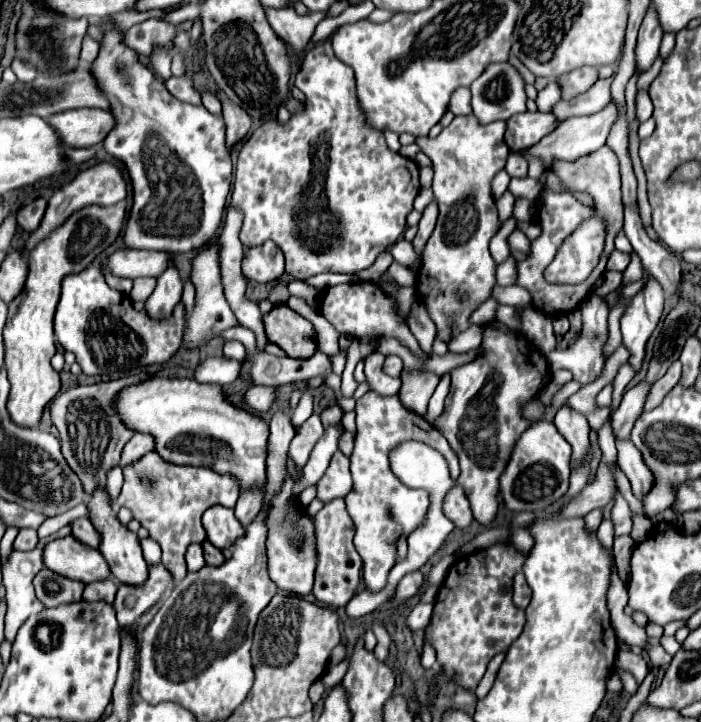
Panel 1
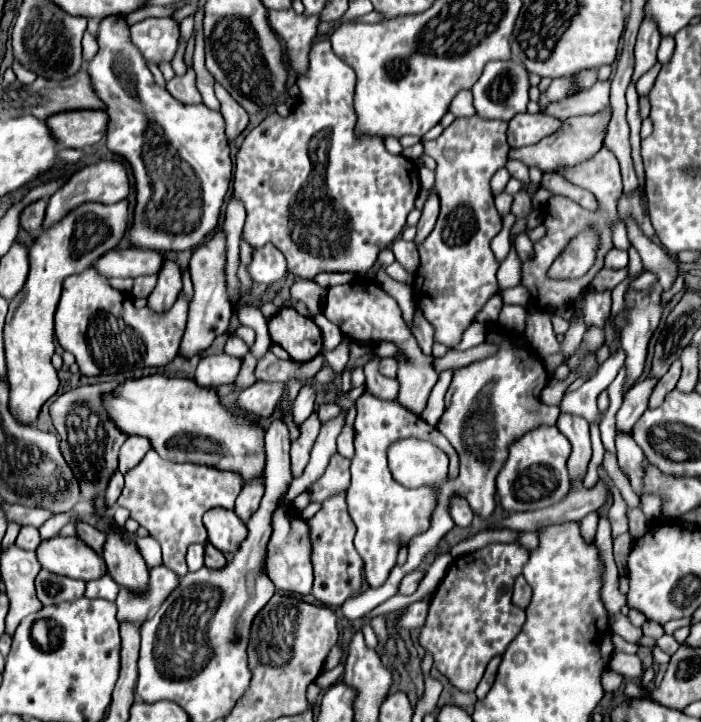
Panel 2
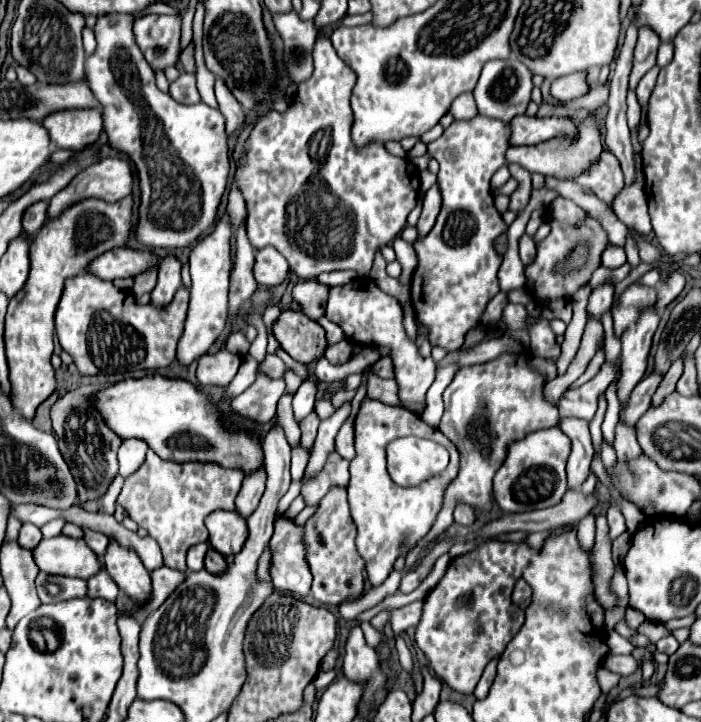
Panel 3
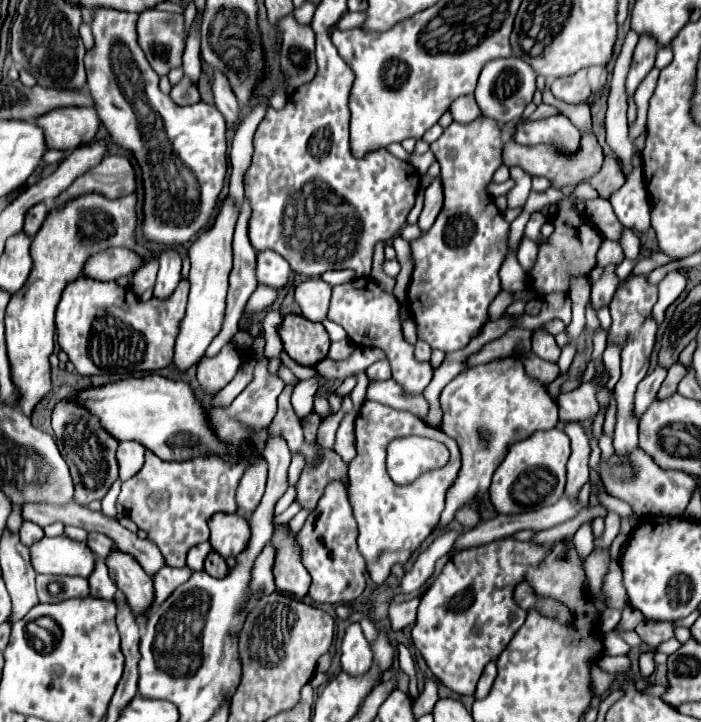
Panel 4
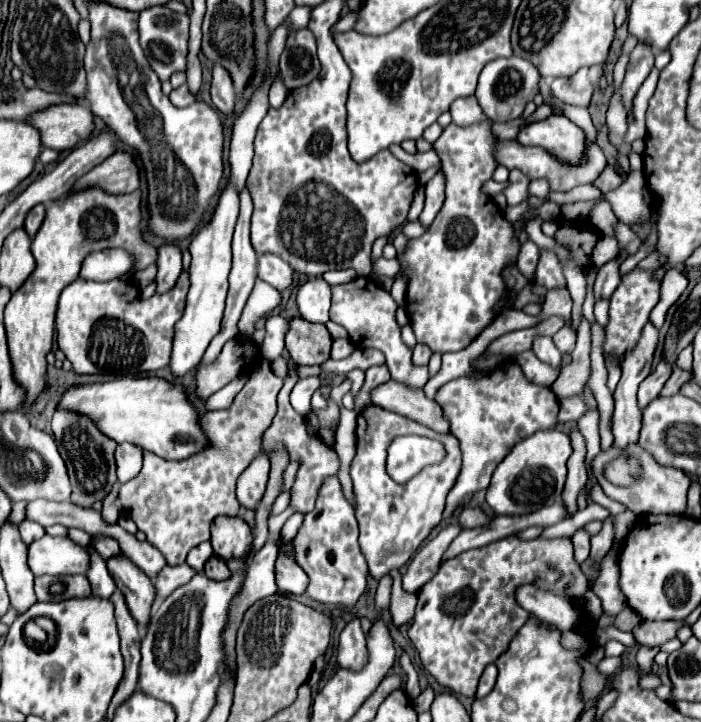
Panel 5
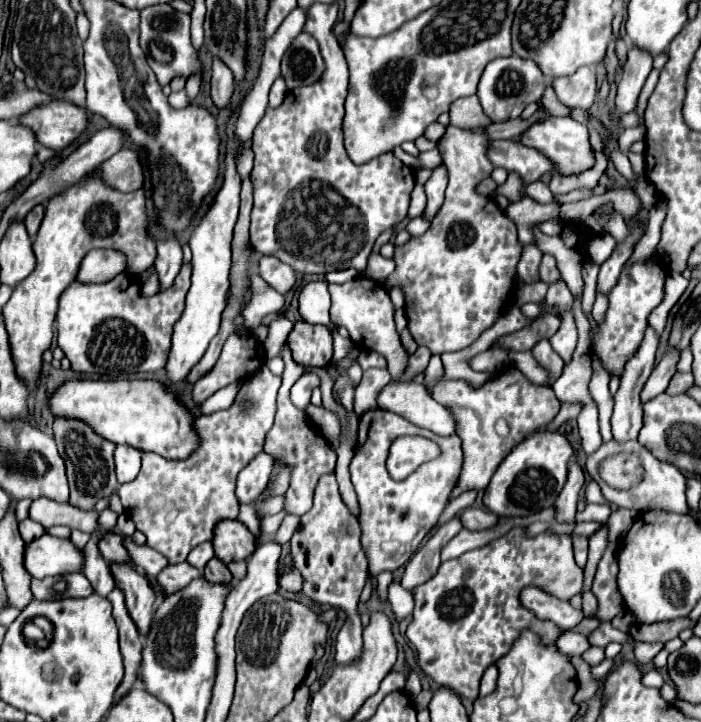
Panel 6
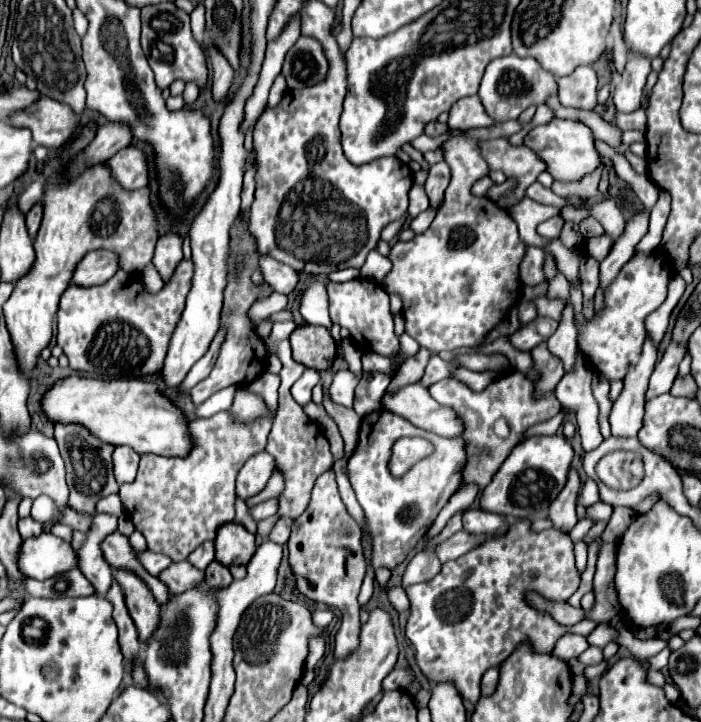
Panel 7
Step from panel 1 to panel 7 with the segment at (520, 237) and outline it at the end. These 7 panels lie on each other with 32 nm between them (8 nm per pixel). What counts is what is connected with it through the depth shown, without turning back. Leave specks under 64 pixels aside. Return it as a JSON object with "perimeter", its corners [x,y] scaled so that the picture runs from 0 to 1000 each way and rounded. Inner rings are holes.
{"perimeter":[[[756,341],[745,366],[742,366],[742,380],[745,380],[745,393],[750,396],[767,396],[773,391],[779,391],[776,382],[776,357],[779,352],[770,343]]]}

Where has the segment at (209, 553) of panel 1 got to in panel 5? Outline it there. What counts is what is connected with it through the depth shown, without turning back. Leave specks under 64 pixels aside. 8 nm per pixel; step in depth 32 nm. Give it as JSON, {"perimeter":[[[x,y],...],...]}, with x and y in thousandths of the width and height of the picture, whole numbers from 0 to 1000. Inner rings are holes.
{"perimeter":[[[302,770],[302,773],[297,776],[297,781],[291,784],[291,795],[294,795],[300,803],[325,803],[325,801],[331,798],[328,789],[325,789],[325,784],[322,784],[322,778],[314,776],[311,770]]]}

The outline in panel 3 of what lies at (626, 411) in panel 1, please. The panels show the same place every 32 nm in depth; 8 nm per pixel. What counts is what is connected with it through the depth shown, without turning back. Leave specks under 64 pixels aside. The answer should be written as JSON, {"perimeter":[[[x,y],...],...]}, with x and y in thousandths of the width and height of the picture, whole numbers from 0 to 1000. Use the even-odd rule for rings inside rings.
{"perimeter":[[[939,515],[924,518],[924,521],[904,537],[904,543],[902,543],[902,557],[896,560],[896,565],[893,565],[893,571],[887,573],[887,579],[904,587],[904,584],[924,568],[924,562],[930,560],[930,548],[933,548],[933,543],[936,543],[936,537],[939,537],[942,529],[944,529],[944,518],[939,518]]]}

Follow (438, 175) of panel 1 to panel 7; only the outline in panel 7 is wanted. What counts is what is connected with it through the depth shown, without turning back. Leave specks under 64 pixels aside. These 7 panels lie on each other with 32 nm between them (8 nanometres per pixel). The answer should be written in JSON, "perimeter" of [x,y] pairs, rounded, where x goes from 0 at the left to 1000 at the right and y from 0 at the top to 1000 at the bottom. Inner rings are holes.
{"perimeter":[[[645,180],[642,194],[631,205],[636,211],[636,224],[645,233],[645,249],[633,271],[633,285],[625,288],[625,296],[608,321],[591,327],[585,335],[568,332],[559,341],[553,352],[559,374],[545,388],[553,407],[568,407],[573,413],[579,460],[616,490],[656,479],[685,479],[693,471],[693,463],[705,457],[742,416],[742,363],[750,352],[750,338],[739,327],[733,302],[696,274],[682,274],[670,266],[673,255],[682,247],[696,244],[696,227],[685,216],[682,194],[665,191],[656,183]]]}

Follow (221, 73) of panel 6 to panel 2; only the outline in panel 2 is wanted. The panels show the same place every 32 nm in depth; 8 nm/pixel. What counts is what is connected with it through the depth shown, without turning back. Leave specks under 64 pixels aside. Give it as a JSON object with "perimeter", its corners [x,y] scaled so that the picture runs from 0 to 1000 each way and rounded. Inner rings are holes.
{"perimeter":[[[308,116],[308,136],[314,141],[314,155],[322,166],[322,188],[331,194],[342,188],[354,175],[354,158],[351,152],[322,127],[317,116]]]}

